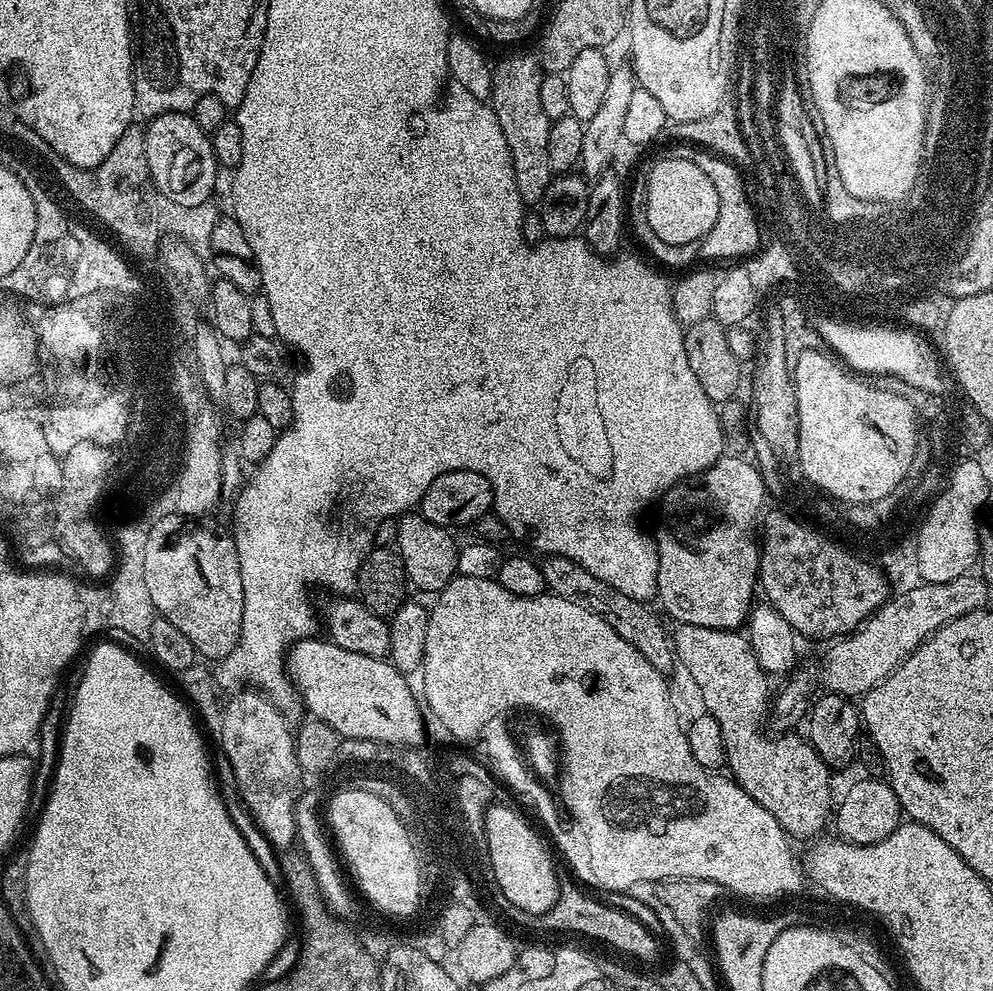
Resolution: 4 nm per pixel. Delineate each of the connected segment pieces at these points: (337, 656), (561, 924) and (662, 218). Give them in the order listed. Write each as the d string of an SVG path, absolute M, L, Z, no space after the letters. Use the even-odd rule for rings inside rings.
M309 638L292 645L286 657L286 671L292 677L297 697L312 711L309 713L330 725L341 738L348 739L349 736L356 740L352 742L393 746L423 745L425 713L421 701L418 696L416 701L408 685L409 677L399 672L387 659L342 650L342 646L333 644L327 638ZM312 656L316 658L312 672L304 672L304 664Z
M561 885L558 902L542 915L526 914L524 920L530 930L542 932L574 932L608 944L610 947L644 962L652 961L658 952L657 937L636 918L605 901L598 901L588 895L579 885Z
M669 155L646 172L646 218L664 244L694 244L718 222L718 193L714 183L694 164Z

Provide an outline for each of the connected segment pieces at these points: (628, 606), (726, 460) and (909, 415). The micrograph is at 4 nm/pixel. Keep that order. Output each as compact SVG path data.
M544 556L540 569L544 575L544 587L551 595L566 598L566 602L574 602L574 606L587 604L590 611L604 617L606 623L613 630L622 634L622 638L626 638L626 642L630 642L630 646L634 646L634 650L638 650L638 654L642 654L642 658L646 658L646 662L650 662L650 666L654 666L662 673L671 673L672 664L674 668L674 653L669 633L667 631L664 633L663 622L648 609L649 605L645 601L626 598L626 594L622 594L622 590L614 590L614 586L602 582L602 578L594 578L594 574L590 574L590 570L586 570L578 562L570 562L570 558L565 556Z
M740 454L721 455L700 475L689 476L668 489L659 501L664 525L654 535L658 554L656 596L680 624L736 630L747 621L754 605L752 595L758 592L760 575L758 521L762 516L760 507L764 504L764 480L759 470L744 459L748 458Z
M803 354L794 369L796 398L800 401L800 455L798 465L804 471L813 489L827 494L832 500L846 504L866 504L885 498L900 483L908 460L912 460L913 411L904 400L888 398L884 392L871 386L852 384L848 376L840 376L837 368L832 368L830 360L823 360L820 354Z

